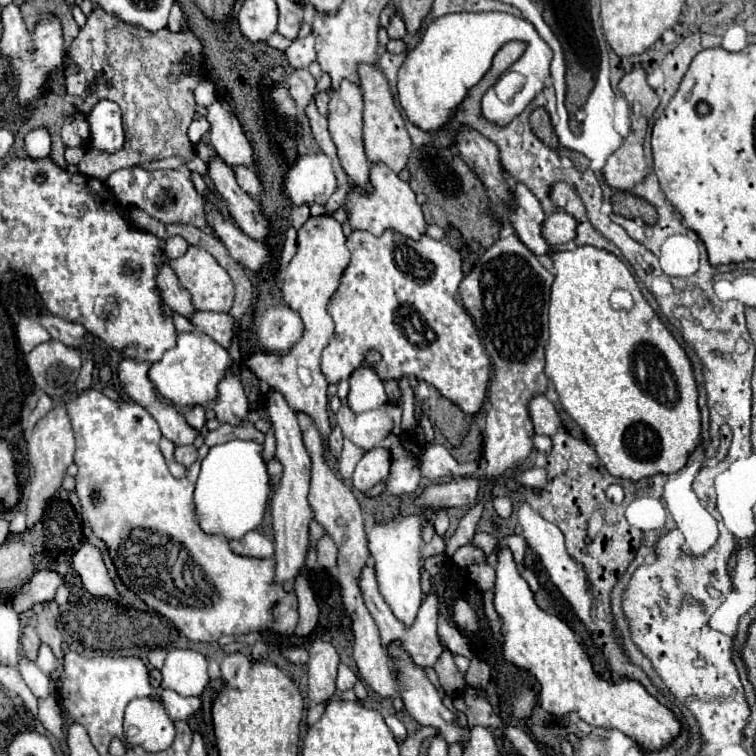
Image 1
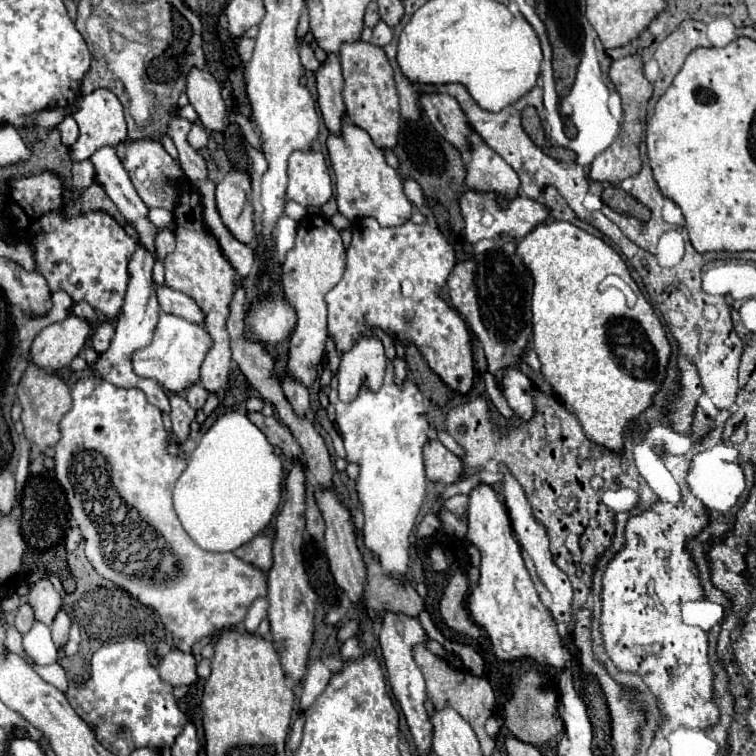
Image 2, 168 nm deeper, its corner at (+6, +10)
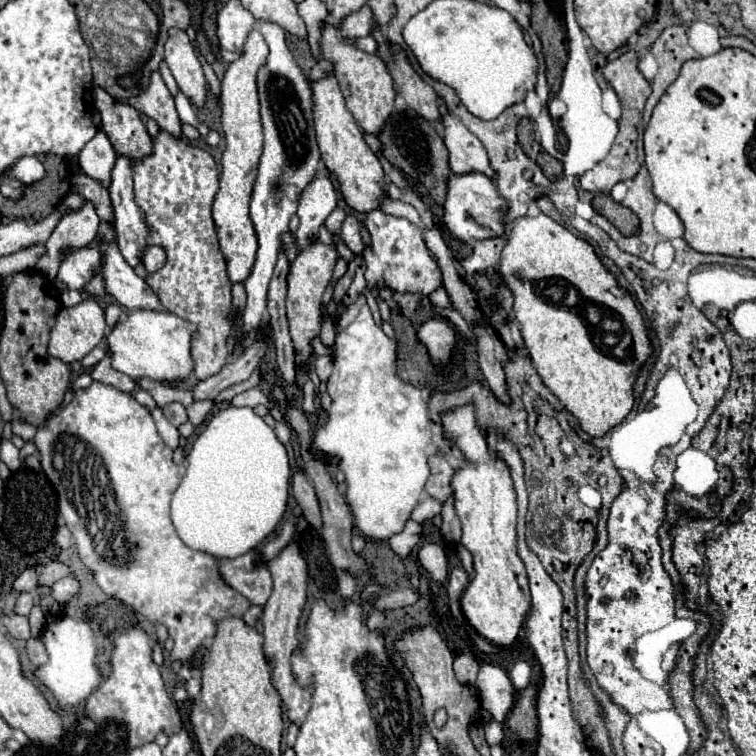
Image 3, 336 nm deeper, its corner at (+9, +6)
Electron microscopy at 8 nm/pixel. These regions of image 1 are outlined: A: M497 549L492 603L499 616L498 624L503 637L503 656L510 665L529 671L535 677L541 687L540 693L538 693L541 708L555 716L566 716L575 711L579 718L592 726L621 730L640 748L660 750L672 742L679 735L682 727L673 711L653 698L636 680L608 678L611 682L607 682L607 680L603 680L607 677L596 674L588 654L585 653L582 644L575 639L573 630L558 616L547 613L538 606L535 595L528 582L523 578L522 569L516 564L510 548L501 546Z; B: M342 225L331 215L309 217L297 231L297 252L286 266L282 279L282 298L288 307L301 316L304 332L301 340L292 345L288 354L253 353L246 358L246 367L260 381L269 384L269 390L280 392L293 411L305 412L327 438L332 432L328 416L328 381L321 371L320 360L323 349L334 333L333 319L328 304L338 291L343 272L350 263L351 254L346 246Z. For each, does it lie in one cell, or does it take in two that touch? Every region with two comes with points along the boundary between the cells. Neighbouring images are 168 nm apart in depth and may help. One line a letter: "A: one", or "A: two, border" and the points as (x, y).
A: one
B: one

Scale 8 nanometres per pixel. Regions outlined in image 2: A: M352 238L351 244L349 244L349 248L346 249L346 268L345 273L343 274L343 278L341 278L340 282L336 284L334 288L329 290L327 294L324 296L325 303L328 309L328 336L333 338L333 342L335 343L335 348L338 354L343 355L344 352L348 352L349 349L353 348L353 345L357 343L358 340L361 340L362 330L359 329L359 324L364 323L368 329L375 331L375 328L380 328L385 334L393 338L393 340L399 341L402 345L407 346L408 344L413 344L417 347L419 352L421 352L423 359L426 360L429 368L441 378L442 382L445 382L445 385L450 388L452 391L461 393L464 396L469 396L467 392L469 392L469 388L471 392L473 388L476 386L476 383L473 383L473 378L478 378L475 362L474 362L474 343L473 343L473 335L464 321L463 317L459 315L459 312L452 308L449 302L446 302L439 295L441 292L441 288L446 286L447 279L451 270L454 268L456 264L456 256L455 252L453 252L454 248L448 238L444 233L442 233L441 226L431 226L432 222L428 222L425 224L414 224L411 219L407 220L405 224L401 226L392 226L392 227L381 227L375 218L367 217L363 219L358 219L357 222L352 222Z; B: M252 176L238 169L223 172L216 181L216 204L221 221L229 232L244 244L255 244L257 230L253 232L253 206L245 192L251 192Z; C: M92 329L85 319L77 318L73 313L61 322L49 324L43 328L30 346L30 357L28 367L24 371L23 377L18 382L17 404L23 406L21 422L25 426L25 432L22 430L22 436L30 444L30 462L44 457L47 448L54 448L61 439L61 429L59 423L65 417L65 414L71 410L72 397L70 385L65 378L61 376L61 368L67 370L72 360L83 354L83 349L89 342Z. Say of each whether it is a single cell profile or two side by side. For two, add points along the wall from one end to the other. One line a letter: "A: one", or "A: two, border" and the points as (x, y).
A: one
B: one
C: two, border (29, 362), (47, 371), (54, 371), (56, 373)

